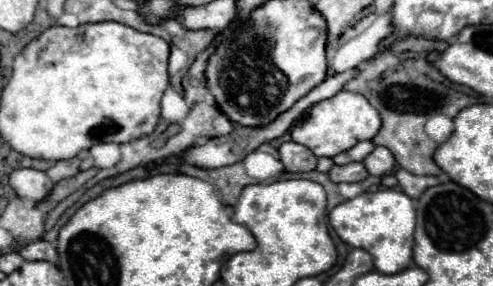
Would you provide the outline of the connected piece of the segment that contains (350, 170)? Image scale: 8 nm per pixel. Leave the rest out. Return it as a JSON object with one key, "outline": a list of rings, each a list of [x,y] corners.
{"outline":[[[352,163],[352,165],[342,165],[342,167],[334,165],[328,175],[334,183],[358,183],[368,177],[368,171],[364,169],[362,163]]]}

